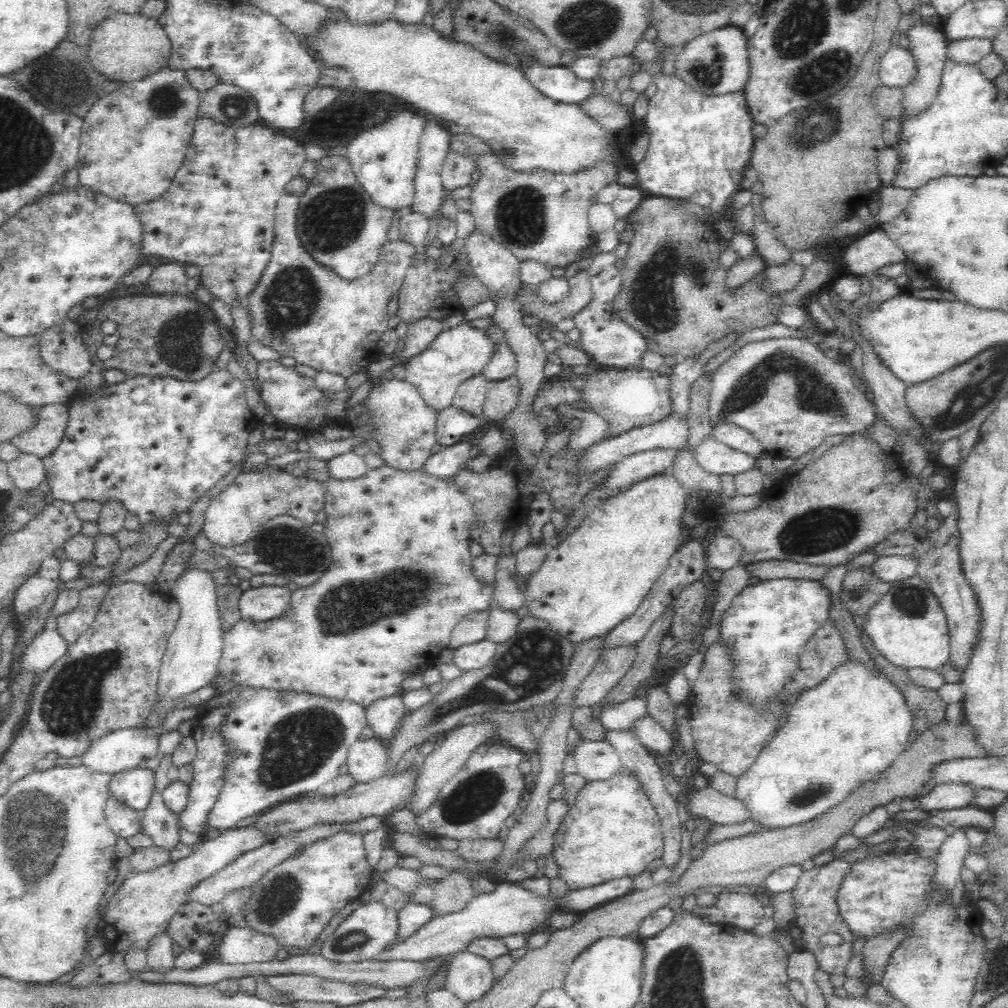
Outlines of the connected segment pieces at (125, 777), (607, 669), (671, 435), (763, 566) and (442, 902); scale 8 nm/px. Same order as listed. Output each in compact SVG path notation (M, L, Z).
M142 765L117 772L109 782L111 796L122 799L128 807L142 813L151 804L152 794L157 790L154 774Z
M635 644L603 650L578 690L575 699L577 707L590 707L600 702L628 673L635 654Z
M670 413L658 422L634 427L632 430L627 430L614 438L601 440L590 445L586 456L584 456L584 462L580 464L581 468L587 470L587 472L592 472L592 470L608 466L608 463L620 462L624 457L656 448L660 450L678 450L679 448L686 447L686 444L688 444L688 436L690 436L689 428L690 421L688 421L686 415L682 415L682 413Z
M767 560L744 565L744 568L760 580L773 578L804 578L822 581L831 566L791 560Z
M450 871L434 886L430 905L434 907L435 915L446 914L462 910L475 895L476 891L466 871Z

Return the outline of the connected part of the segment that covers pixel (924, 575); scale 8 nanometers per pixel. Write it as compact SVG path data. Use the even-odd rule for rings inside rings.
M950 496L954 512L950 516L941 518L938 530L928 530L926 527L912 528L900 527L898 530L886 535L882 542L873 546L876 556L909 556L915 560L915 575L921 578L930 592L936 597L941 609L946 615L947 627L950 637L950 650L946 662L964 675L972 664L974 648L982 642L982 628L984 628L984 611L980 599L970 585L962 555L960 555L960 529L958 529L958 501Z

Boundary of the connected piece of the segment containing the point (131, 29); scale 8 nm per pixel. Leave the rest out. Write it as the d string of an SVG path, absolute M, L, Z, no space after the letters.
M122 11L101 20L91 33L87 54L92 66L112 80L135 81L166 67L172 45L165 28L157 18L142 13Z

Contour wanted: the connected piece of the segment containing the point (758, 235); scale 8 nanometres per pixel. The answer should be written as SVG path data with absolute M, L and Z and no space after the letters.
M751 189L751 192L753 195L751 203L754 206L754 226L750 236L757 247L757 252L766 265L777 266L786 264L791 259L791 253L786 246L782 246L782 244L776 240L770 226L764 224L762 207L760 207L762 198L760 195L757 195L755 189Z

